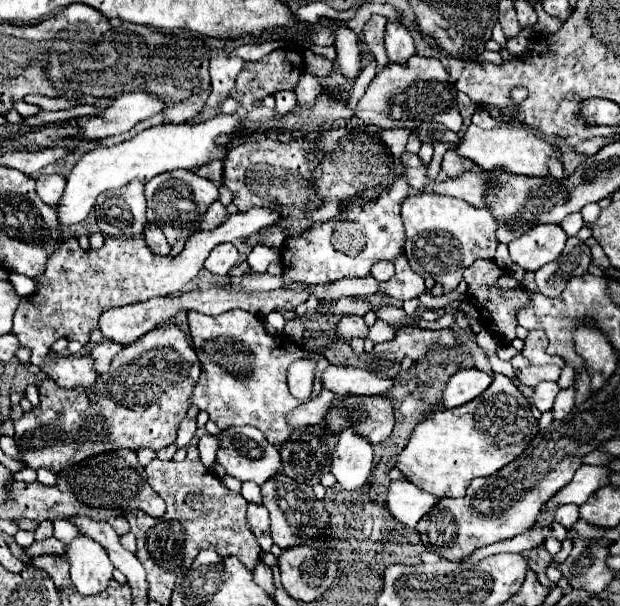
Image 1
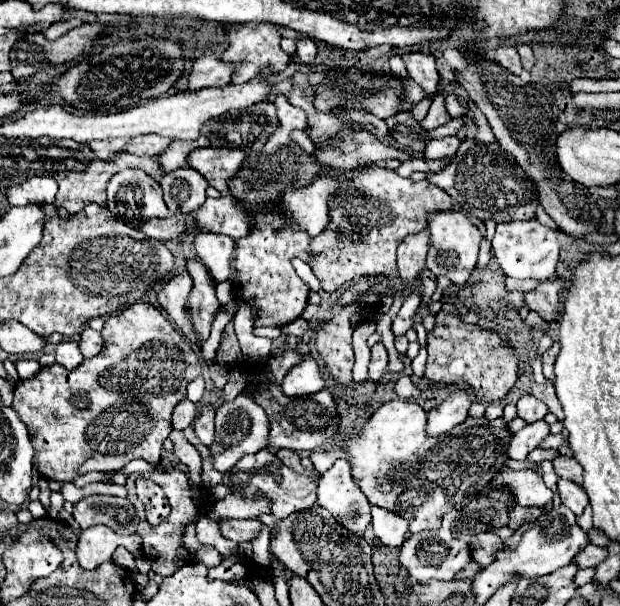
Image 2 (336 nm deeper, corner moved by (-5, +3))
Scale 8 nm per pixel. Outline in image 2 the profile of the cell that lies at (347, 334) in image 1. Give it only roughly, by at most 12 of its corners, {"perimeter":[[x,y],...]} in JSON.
{"perimeter":[[383,343],[371,347],[369,381],[379,383],[387,369]]}

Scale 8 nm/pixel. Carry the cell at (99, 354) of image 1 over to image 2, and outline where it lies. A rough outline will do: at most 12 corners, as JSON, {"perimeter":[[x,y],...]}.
{"perimeter":[[75,341],[59,343],[55,359],[65,369],[83,361]]}

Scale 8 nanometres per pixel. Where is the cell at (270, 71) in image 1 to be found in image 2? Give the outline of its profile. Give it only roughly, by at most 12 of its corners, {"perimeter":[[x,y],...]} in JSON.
{"perimeter":[[273,23],[229,27],[233,83],[265,67],[281,73],[289,55]]}

